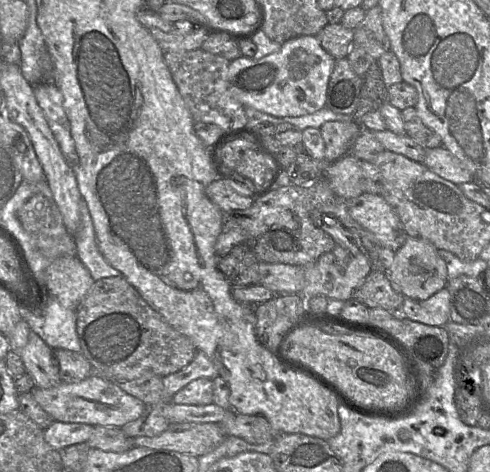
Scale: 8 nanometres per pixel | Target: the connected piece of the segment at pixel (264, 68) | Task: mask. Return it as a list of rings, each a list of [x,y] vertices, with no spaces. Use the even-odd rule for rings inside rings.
[[[299,36],[281,45],[279,51],[259,60],[240,56],[228,67],[227,83],[232,96],[243,106],[250,106],[263,113],[275,116],[304,116],[326,107],[326,94],[335,59],[321,46],[316,36]]]

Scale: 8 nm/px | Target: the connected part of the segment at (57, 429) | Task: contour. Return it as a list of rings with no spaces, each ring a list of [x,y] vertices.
[[[54,421],[45,429],[44,438],[54,449],[61,450],[72,444],[87,442],[94,427],[85,423]]]

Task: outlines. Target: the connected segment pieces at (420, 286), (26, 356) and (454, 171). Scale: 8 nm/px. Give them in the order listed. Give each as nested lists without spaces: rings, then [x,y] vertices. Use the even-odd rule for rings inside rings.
[[[408,236],[403,246],[396,252],[394,260],[387,275],[404,297],[415,300],[426,300],[448,283],[447,265],[438,254],[438,249],[428,240]]]
[[[31,330],[29,340],[19,355],[26,373],[32,375],[38,388],[49,389],[62,382],[53,352],[54,350]]]
[[[443,146],[426,149],[423,164],[438,176],[456,185],[472,182],[467,168]]]

